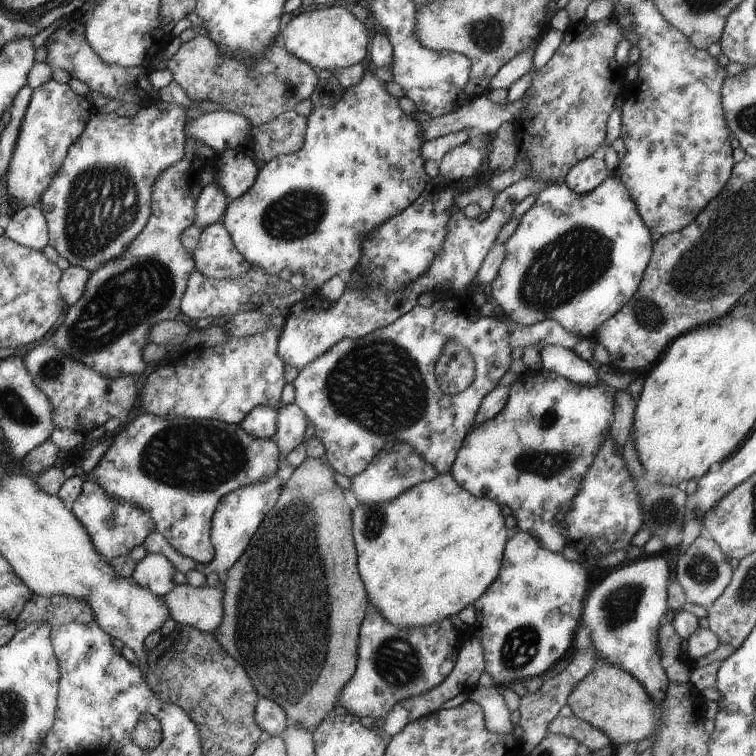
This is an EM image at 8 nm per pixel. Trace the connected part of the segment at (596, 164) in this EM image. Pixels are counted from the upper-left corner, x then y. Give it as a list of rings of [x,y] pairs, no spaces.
[[[599,148],[588,158],[585,158],[578,165],[568,171],[566,184],[573,191],[580,194],[590,193],[608,177],[612,176],[613,172],[606,167],[604,163],[604,155],[607,148]]]

